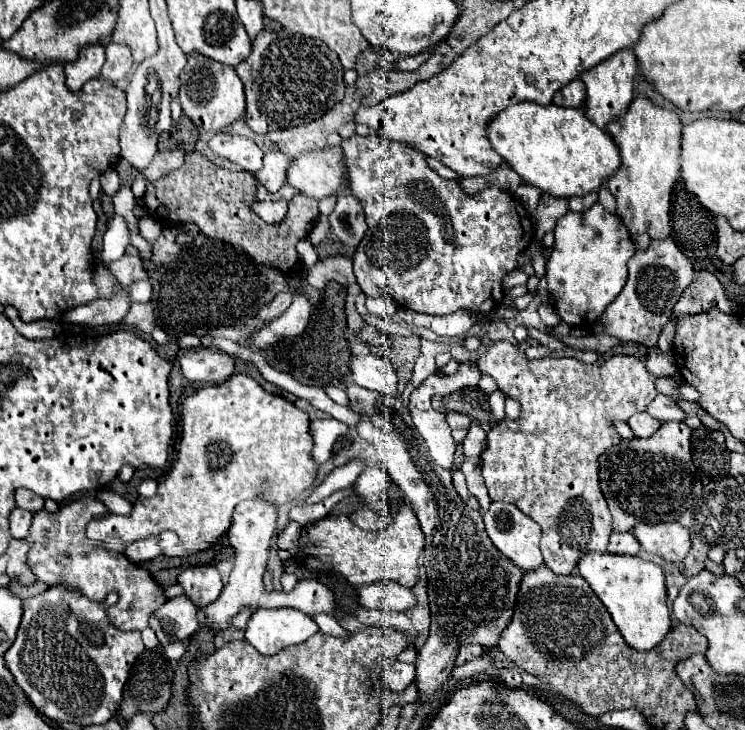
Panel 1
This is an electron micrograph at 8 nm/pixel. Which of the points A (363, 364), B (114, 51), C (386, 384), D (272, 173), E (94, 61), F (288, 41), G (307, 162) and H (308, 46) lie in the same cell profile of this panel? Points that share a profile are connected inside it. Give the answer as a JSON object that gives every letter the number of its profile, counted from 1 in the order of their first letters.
{"A":1,"B":2,"C":1,"D":3,"E":4,"F":5,"G":6,"H":5}

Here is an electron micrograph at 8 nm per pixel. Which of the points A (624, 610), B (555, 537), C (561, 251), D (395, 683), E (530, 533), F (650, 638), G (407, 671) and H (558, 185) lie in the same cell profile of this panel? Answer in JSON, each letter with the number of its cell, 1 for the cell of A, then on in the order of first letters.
{"A":1,"B":2,"C":3,"D":4,"E":5,"F":1,"G":4,"H":6}

